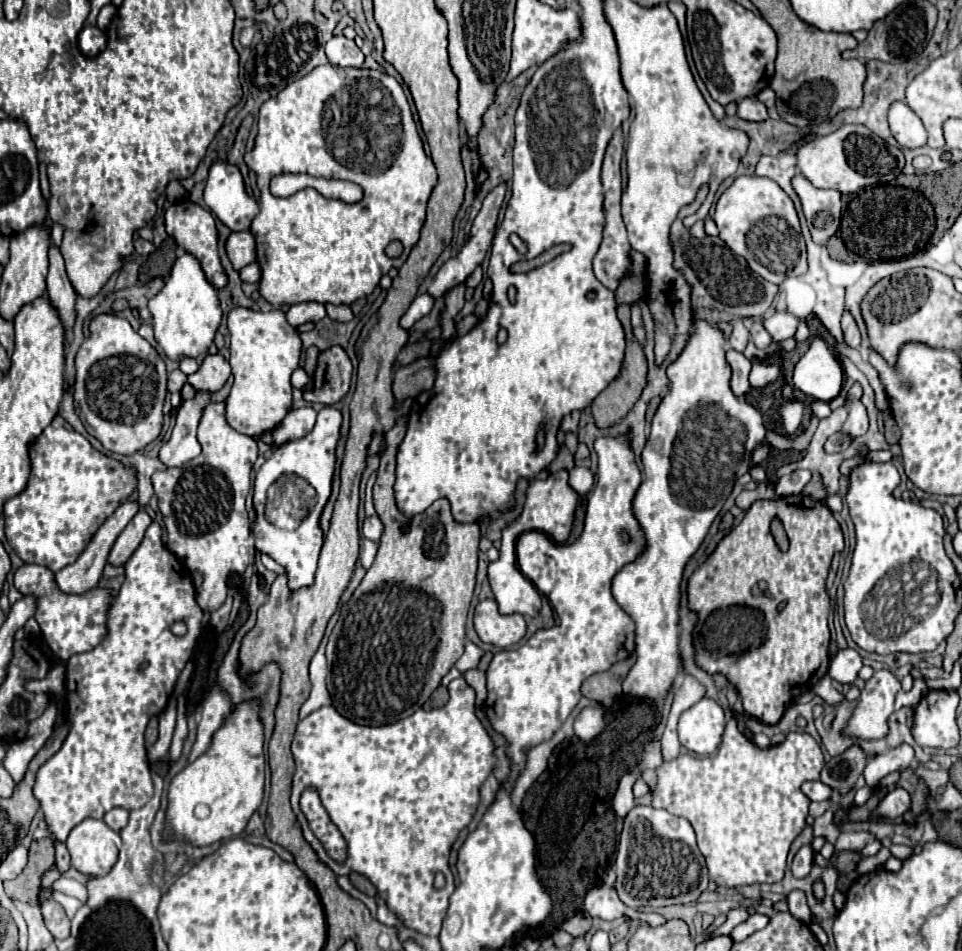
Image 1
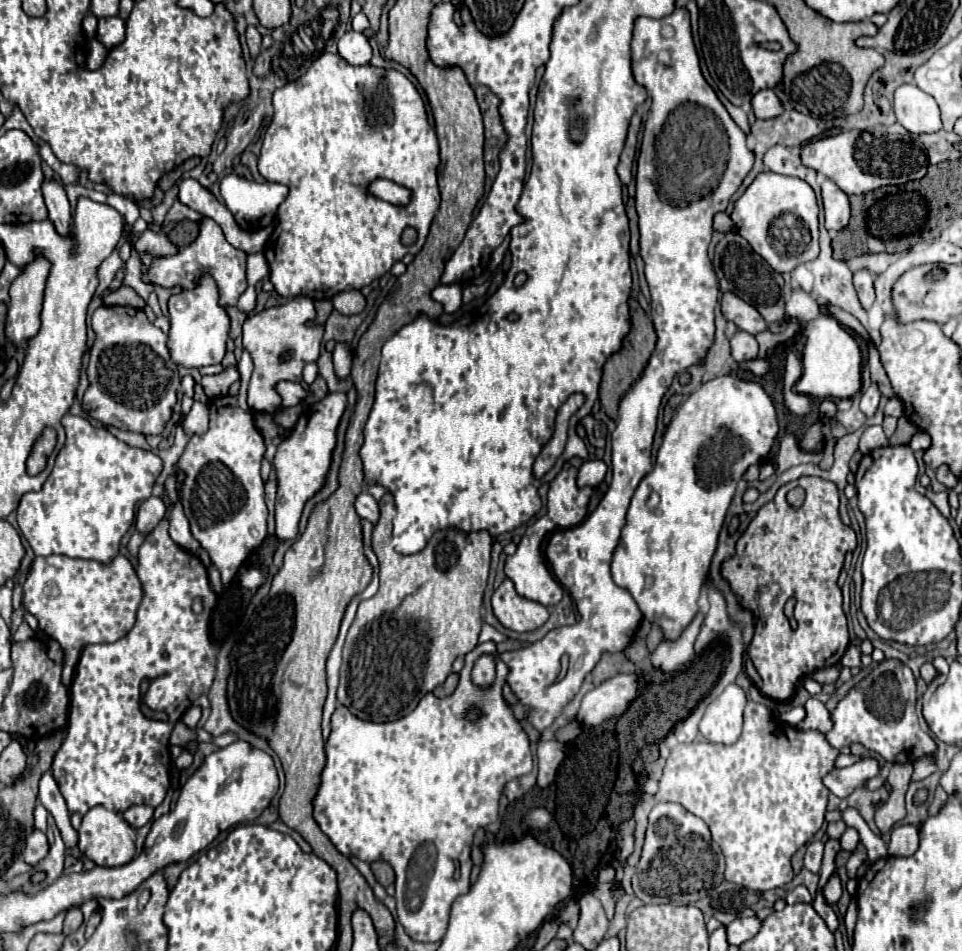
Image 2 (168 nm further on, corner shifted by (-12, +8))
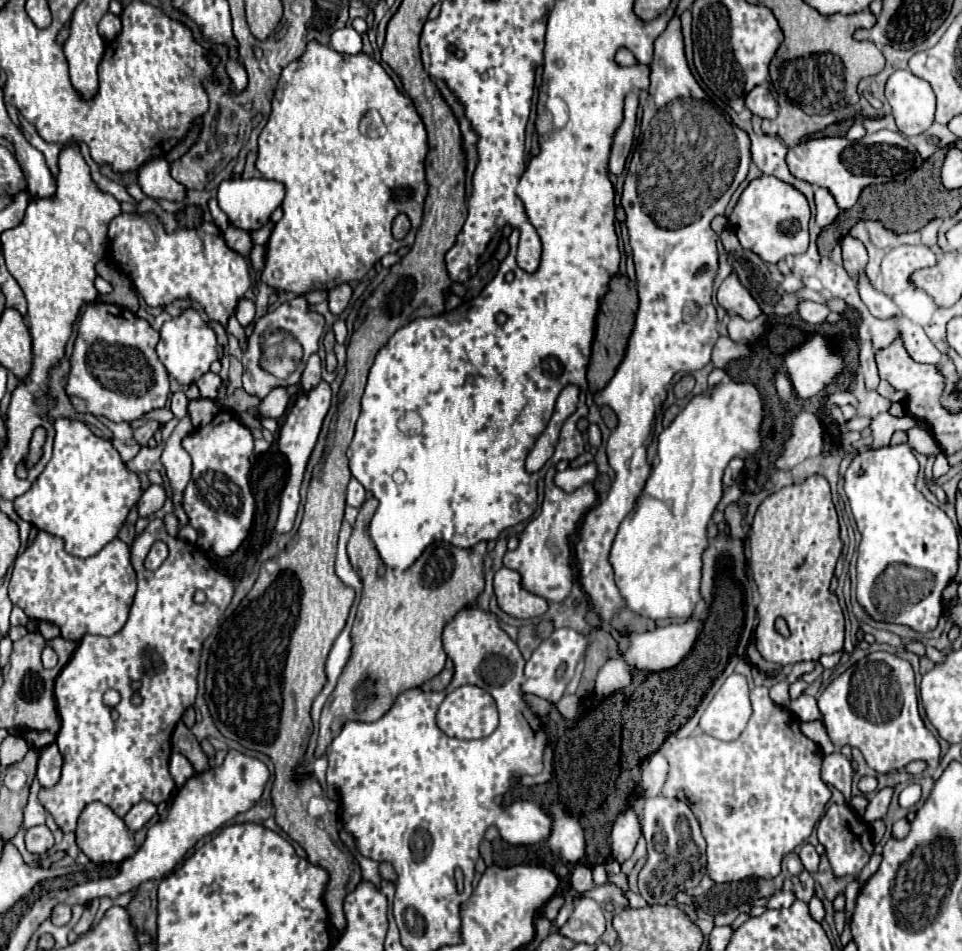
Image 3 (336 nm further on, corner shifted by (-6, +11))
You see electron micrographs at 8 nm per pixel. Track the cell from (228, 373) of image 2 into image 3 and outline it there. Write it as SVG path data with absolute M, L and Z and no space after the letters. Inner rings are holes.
M207 373L207 375L203 375L199 381L197 381L197 387L199 387L199 391L201 391L201 397L205 397L205 399L213 399L213 397L217 397L217 391L219 391L219 387L221 387L221 377L219 375L215 375L215 373Z

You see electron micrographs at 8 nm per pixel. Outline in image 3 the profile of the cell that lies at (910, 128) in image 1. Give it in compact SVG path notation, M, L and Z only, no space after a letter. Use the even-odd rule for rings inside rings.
M909 69L895 71L885 85L885 97L889 105L893 107L893 117L897 121L897 127L903 135L919 135L927 131L933 125L933 113L935 113L935 93L931 85L925 79L919 79Z

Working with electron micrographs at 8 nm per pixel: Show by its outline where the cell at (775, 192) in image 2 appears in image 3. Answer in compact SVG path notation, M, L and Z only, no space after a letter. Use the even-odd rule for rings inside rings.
M761 175L759 179L751 181L741 193L729 217L729 229L737 235L743 249L757 253L767 263L777 263L787 255L797 255L807 251L809 217L811 211L807 199L797 189L783 183L781 179Z

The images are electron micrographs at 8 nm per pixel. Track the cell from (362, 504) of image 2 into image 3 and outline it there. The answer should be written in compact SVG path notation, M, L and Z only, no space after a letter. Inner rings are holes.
M353 477L353 479L349 481L349 487L347 487L347 505L359 509L359 507L363 505L363 501L365 501L365 489L363 489L363 485Z

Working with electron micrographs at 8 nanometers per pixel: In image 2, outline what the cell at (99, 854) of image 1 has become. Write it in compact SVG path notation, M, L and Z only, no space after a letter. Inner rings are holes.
M95 806L85 814L79 826L79 850L99 866L123 866L135 854L135 830L125 822L119 812Z

